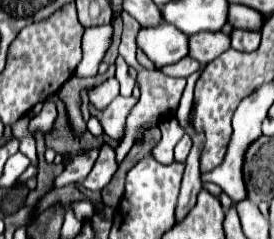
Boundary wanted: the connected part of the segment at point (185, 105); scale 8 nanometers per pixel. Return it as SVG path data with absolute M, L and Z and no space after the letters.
M199 70L187 78L187 84L183 95L181 97L176 117L180 123L180 125L190 134L190 130L188 129L187 125L187 117L190 112L193 97L194 97L194 88L196 81L198 80L199 76L201 75L202 70Z

